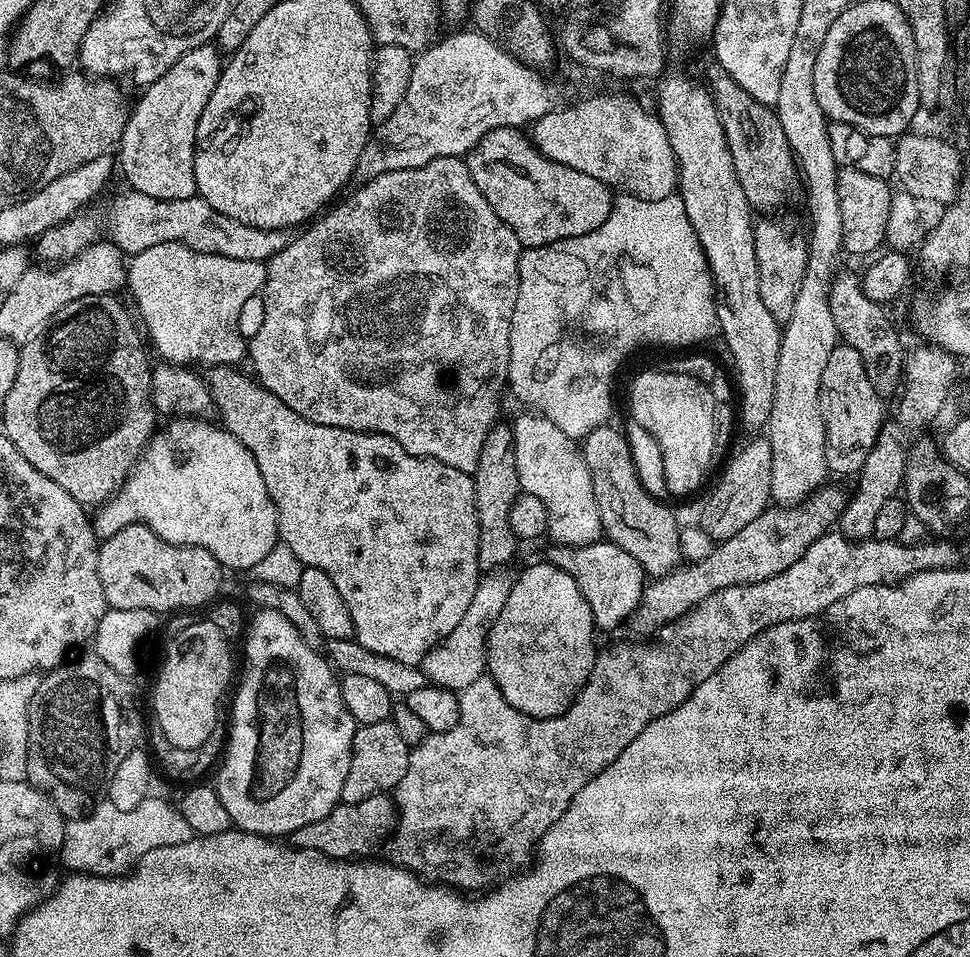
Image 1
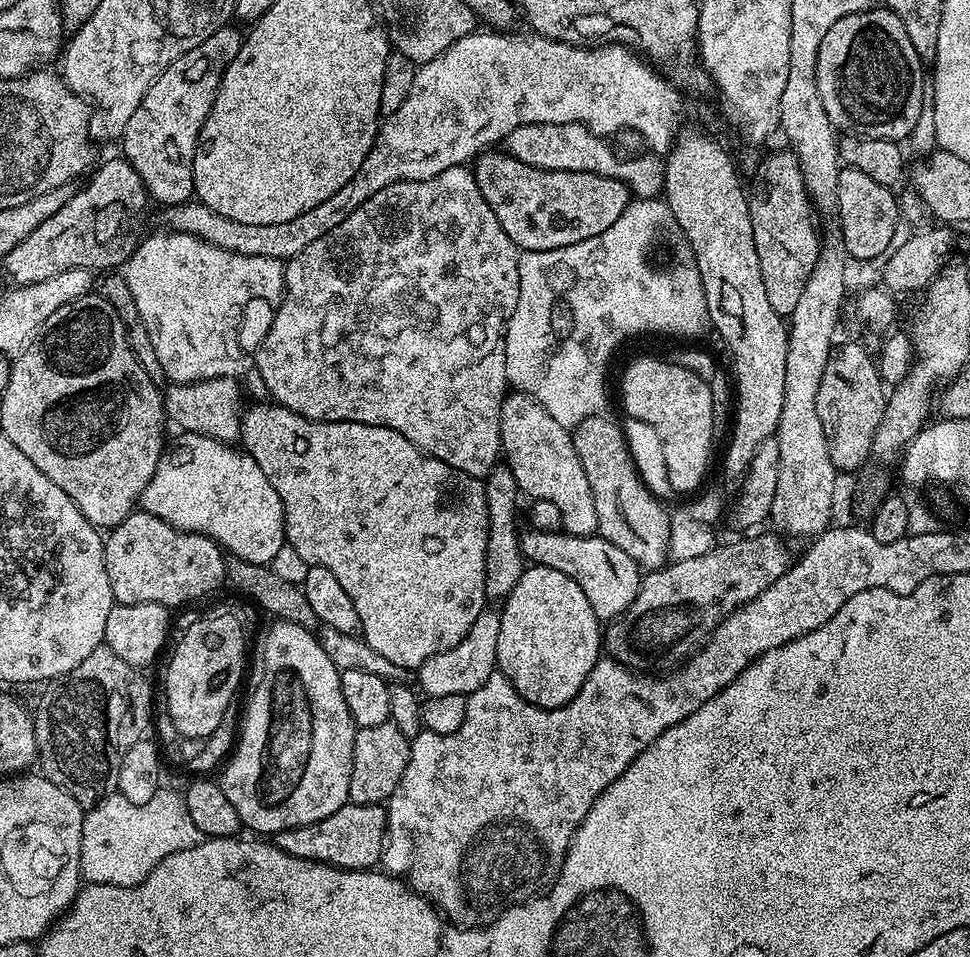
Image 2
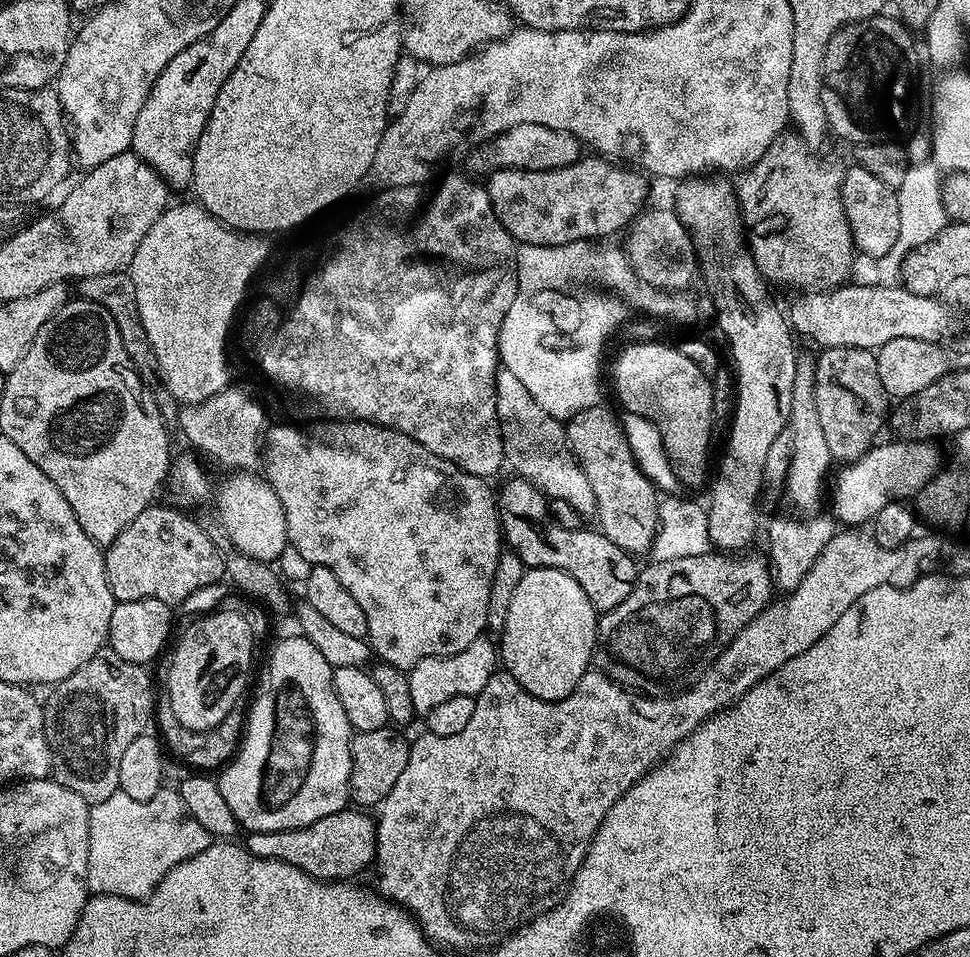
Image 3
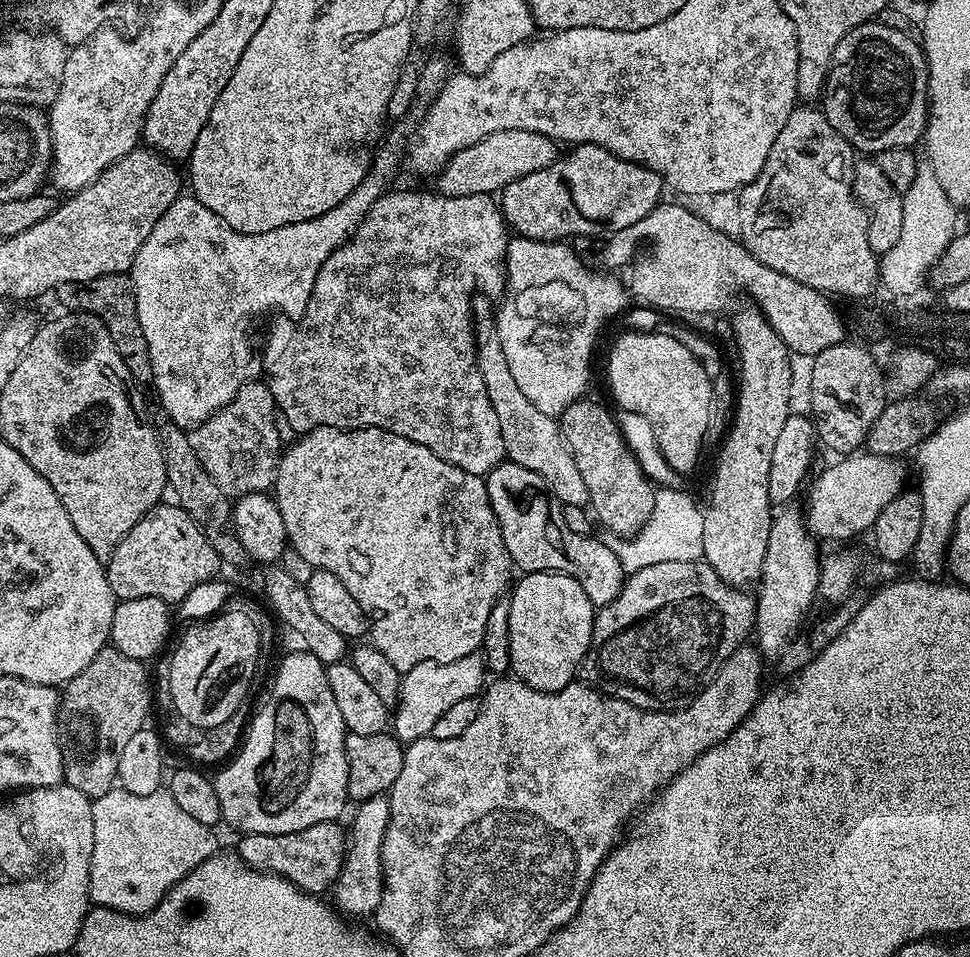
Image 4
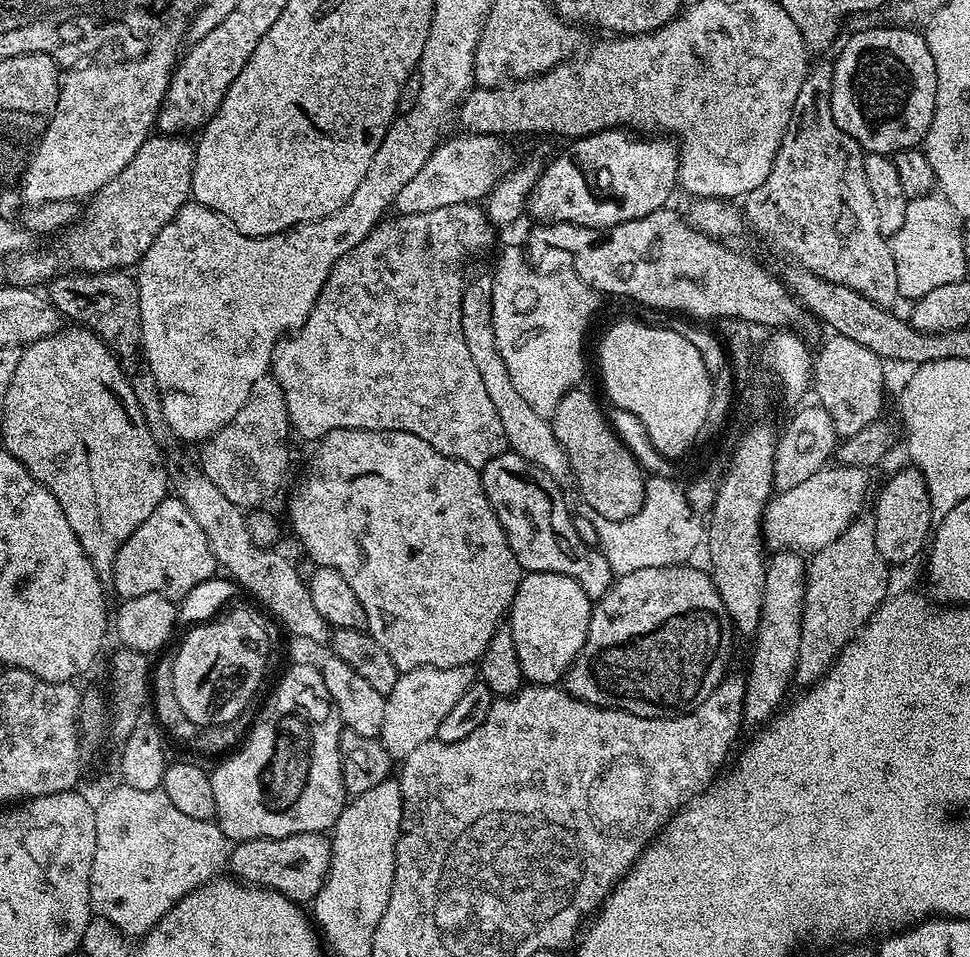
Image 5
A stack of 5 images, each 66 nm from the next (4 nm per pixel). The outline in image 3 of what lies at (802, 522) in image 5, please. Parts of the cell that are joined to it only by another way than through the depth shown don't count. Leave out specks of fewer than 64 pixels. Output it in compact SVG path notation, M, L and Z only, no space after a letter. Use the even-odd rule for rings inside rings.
M893 439L893 444L877 443L868 449L862 458L852 464L845 464L836 476L836 485L830 488L830 512L837 521L841 520L844 526L864 526L875 520L876 516L887 504L908 502L915 498L921 490L936 477L942 467L940 452L935 448L935 443L927 440L902 440Z

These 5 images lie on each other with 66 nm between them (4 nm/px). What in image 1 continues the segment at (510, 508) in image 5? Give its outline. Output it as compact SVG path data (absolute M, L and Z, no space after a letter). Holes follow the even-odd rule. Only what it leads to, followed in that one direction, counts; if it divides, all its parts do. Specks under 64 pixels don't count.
M611 542L577 548L557 544L549 548L547 563L566 570L566 574L570 574L574 582L578 582L578 590L582 590L582 598L586 598L590 606L592 621L597 629L616 628L623 620L624 623L631 621L646 587L646 573L633 556Z

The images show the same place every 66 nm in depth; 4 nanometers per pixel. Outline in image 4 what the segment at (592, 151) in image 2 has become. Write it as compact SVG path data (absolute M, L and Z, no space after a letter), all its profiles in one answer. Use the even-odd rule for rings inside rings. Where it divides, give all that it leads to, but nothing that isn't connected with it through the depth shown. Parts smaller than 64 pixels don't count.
M498 130L498 134L486 134L482 142L458 150L440 173L439 191L446 196L469 196L470 194L496 194L510 182L526 174L550 167L558 158L557 141L534 130Z

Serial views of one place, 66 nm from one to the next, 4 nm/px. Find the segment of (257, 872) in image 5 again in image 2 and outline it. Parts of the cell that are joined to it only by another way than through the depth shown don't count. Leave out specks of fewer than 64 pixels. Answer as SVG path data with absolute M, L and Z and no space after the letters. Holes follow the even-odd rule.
M347 803L316 824L298 826L275 833L274 843L286 854L303 860L332 864L335 868L372 870L380 864L388 813L384 804Z

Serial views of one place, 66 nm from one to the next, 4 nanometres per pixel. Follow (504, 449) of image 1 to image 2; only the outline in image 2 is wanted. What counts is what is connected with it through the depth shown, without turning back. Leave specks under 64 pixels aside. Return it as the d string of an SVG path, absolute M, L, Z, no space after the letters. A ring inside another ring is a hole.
M497 463L495 468L483 477L484 497L488 511L488 538L486 540L486 590L485 597L489 601L507 600L509 594L518 586L518 578L522 578L526 561L520 545L521 529L516 528L516 503L522 499L522 493L514 474L507 463Z

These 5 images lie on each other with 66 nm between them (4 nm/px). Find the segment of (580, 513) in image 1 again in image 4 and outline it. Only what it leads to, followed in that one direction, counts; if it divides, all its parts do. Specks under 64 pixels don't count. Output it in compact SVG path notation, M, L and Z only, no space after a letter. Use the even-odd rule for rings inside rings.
M483 294L473 296L472 323L476 338L476 365L482 374L482 382L486 382L490 406L494 406L494 414L498 414L498 426L502 426L504 455L516 465L538 473L549 493L562 504L586 506L589 491L586 490L581 471L575 465L572 453L560 433L559 423L534 406L510 375L510 365L506 363L506 354L502 354L502 342L498 338L496 314L493 297Z

